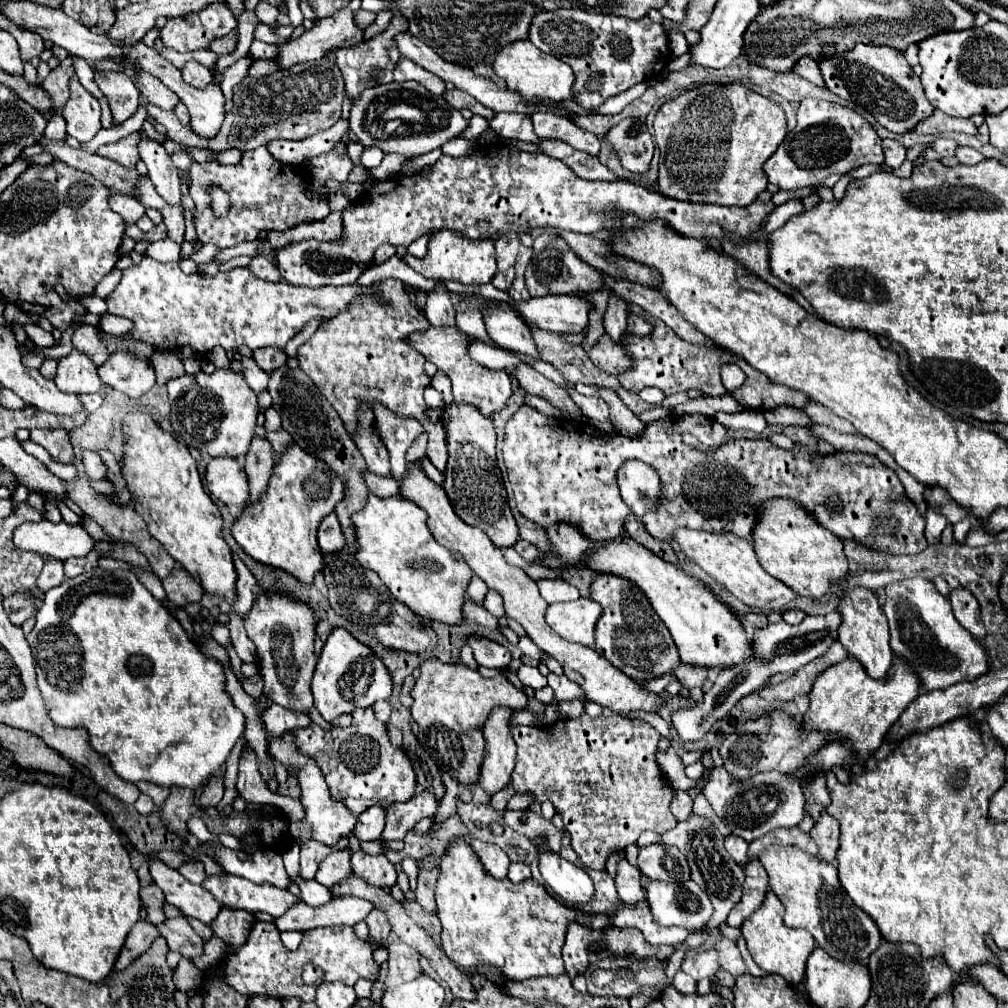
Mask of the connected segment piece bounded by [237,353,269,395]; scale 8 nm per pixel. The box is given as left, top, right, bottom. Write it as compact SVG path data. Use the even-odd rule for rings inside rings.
M237 353L237 359L241 361L241 365L243 365L243 373L245 373L245 381L247 381L247 385L251 385L251 389L257 393L257 395L261 395L263 391L267 391L267 381L269 381L269 373L265 373L265 371L261 371L257 365L255 365L255 361L251 359L251 357L241 357L239 353Z

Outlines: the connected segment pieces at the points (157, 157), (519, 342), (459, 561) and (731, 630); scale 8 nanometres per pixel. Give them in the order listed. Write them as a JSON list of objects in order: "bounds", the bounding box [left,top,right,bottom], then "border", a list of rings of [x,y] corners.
[{"bounds":[139,133,181,205],"border":[[[141,133],[139,141],[139,155],[143,163],[149,169],[149,177],[157,189],[157,193],[169,203],[169,205],[181,205],[181,183],[177,169],[173,167],[167,151],[163,149],[161,143],[149,141],[145,133]]]},{"bounds":[485,311,539,359],"border":[[[489,311],[485,317],[485,327],[489,337],[501,345],[507,347],[515,353],[539,359],[539,351],[535,347],[533,335],[529,331],[529,327],[523,323],[521,317],[517,317],[511,311]]]},{"bounds":[353,493,473,625],"border":[[[371,493],[367,505],[353,515],[353,523],[359,543],[357,561],[375,571],[397,601],[425,621],[461,625],[467,585],[473,573],[459,553],[435,541],[427,525],[427,513],[419,505],[399,495],[379,499]]]},{"bounds":[583,537,751,669],"border":[[[621,537],[605,547],[597,547],[591,555],[585,557],[583,565],[597,575],[623,577],[639,587],[639,591],[643,591],[651,601],[651,607],[655,607],[659,619],[667,625],[685,665],[731,669],[751,659],[751,641],[731,607],[725,605],[703,581],[685,569],[655,557],[647,547],[635,543],[631,537]]]}]

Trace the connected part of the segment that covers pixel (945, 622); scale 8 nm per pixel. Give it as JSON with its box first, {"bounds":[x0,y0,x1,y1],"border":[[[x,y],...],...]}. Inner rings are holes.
{"bounds":[883,579,989,691],"border":[[[905,579],[885,587],[883,613],[889,621],[891,649],[919,677],[923,691],[947,689],[989,671],[985,649],[955,621],[951,603],[929,579]]]}

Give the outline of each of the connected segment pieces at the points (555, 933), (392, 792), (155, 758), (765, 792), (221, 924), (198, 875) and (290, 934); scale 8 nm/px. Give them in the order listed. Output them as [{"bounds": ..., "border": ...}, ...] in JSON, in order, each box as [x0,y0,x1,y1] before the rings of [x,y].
[{"bounds":[435,839,607,981],"border":[[[457,839],[441,857],[435,899],[437,917],[443,925],[441,947],[447,957],[459,969],[471,971],[473,975],[479,975],[479,965],[495,967],[507,981],[535,975],[563,975],[561,947],[567,925],[571,921],[587,929],[607,925],[603,915],[591,917],[581,911],[567,909],[535,879],[515,885],[509,879],[491,877],[463,839]]]},{"bounds":[293,709,417,817],"border":[[[353,709],[351,715],[353,723],[343,729],[333,727],[331,731],[323,731],[315,723],[307,729],[293,729],[297,747],[315,759],[325,775],[331,797],[343,801],[355,817],[373,805],[387,809],[395,801],[409,801],[415,793],[417,781],[413,765],[403,749],[389,743],[387,727],[375,719],[371,709]]]},{"bounds":[27,569,245,789],"border":[[[95,569],[91,573],[83,573],[77,575],[73,579],[65,579],[61,585],[49,589],[45,593],[43,605],[37,611],[35,617],[35,627],[33,631],[27,635],[27,641],[31,645],[33,657],[35,657],[35,669],[37,669],[37,687],[43,695],[45,707],[47,707],[47,715],[51,715],[51,721],[55,721],[55,725],[59,727],[83,727],[89,733],[89,745],[95,749],[95,753],[99,753],[101,757],[105,757],[113,771],[129,781],[129,783],[137,783],[137,781],[149,781],[161,787],[187,787],[187,789],[199,789],[203,783],[209,781],[209,777],[213,777],[215,773],[221,773],[225,769],[225,763],[231,755],[231,749],[235,747],[235,743],[239,741],[243,729],[245,729],[245,717],[239,709],[235,709],[231,705],[231,699],[225,691],[225,677],[223,677],[223,669],[221,665],[211,659],[201,655],[201,651],[197,649],[197,645],[187,637],[187,633],[183,631],[183,627],[179,625],[179,621],[139,583],[139,579],[135,577],[133,571],[103,571],[103,569]]]},{"bounds":[703,767,805,843],"border":[[[719,767],[713,769],[707,785],[703,787],[703,795],[711,803],[713,811],[727,823],[727,827],[735,835],[743,837],[747,843],[779,827],[797,827],[805,817],[805,799],[799,781],[793,781],[791,777],[779,771],[759,773],[747,781],[733,781],[729,773],[723,767]]]},{"bounds":[211,907,255,949],"border":[[[223,907],[217,919],[211,923],[211,929],[217,937],[221,937],[231,949],[237,949],[247,941],[249,929],[255,923],[255,915],[241,911],[241,909],[227,909]]]},{"bounds":[179,861,207,885],"border":[[[201,861],[181,865],[181,867],[179,867],[179,873],[181,873],[185,879],[189,879],[191,883],[199,883],[199,885],[203,885],[203,879],[207,879],[207,873],[205,873]]]},{"bounds":[280,931,303,950],"border":[[[285,931],[280,934],[280,938],[287,949],[295,950],[302,941],[303,931]]]}]

